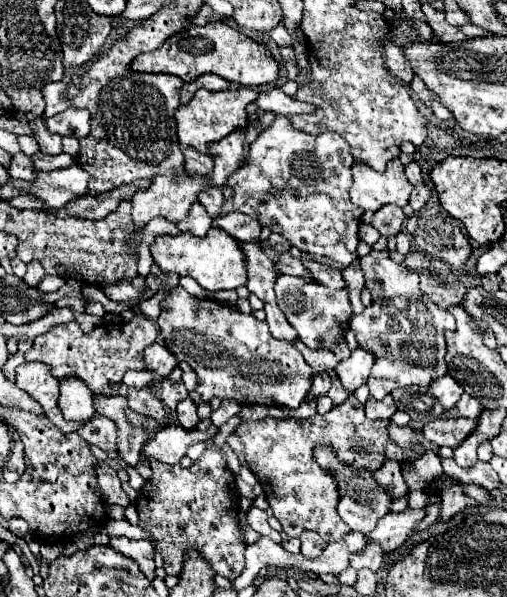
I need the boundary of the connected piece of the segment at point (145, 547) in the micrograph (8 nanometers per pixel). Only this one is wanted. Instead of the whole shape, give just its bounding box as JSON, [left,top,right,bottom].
[110,538,156,580]

